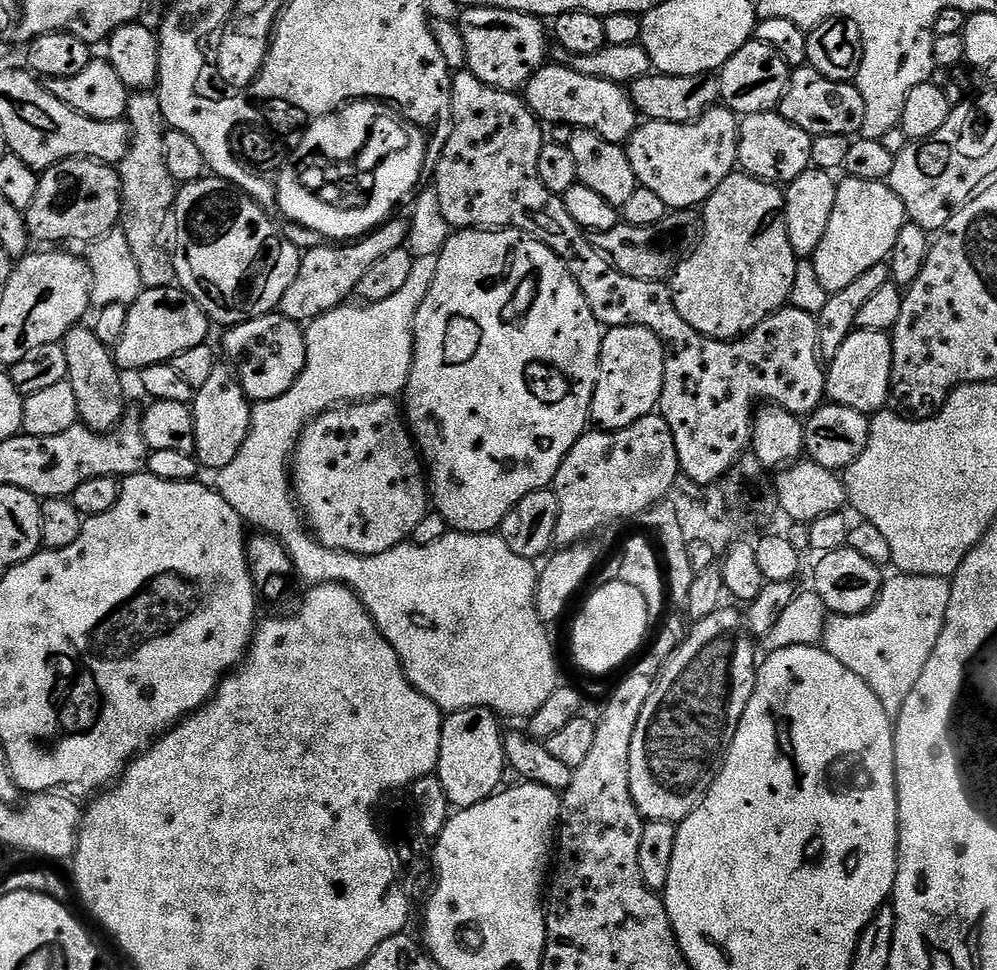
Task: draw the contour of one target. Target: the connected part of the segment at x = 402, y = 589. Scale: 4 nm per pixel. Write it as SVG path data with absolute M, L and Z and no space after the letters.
M438 255L415 258L412 262L410 278L402 286L402 290L398 290L398 294L394 294L390 298L382 298L382 302L377 304L361 303L359 305L360 308L348 308L349 306L331 308L330 311L321 314L317 320L311 321L304 328L306 366L302 370L298 382L294 382L294 386L290 386L290 390L286 390L286 394L282 394L273 400L261 400L253 407L250 434L246 438L246 442L242 442L242 450L238 450L238 454L234 457L234 462L230 462L230 466L221 468L215 473L216 481L214 481L214 487L222 498L226 498L226 502L230 502L230 506L240 515L240 519L244 521L245 525L252 527L253 524L253 529L277 536L284 543L284 549L290 554L290 558L296 567L297 577L301 581L303 579L308 580L307 583L309 585L345 584L345 586L351 588L366 606L366 610L372 616L372 621L378 626L378 630L386 638L386 642L390 642L390 646L394 646L394 650L400 655L400 661L404 667L404 672L408 675L408 681L422 694L426 694L426 698L430 698L430 702L438 705L441 712L451 714L461 712L463 708L491 708L497 714L509 712L512 716L530 718L538 710L542 710L542 706L546 703L546 698L550 698L550 694L554 694L554 690L558 686L558 680L556 680L556 656L552 653L552 640L548 637L549 629L544 621L541 620L539 614L536 613L536 578L538 568L533 561L514 554L514 550L510 550L510 546L506 546L506 542L499 534L477 534L455 530L447 532L438 542L430 542L430 546L418 546L411 542L405 542L399 544L396 548L391 548L382 554L374 554L373 556L359 556L353 552L339 552L317 542L316 537L308 531L302 519L302 513L294 499L294 489L290 479L290 461L295 453L296 443L300 441L300 436L304 433L304 427L307 424L312 423L323 412L331 412L334 408L355 404L361 400L396 398L407 388L408 375L412 369L414 318L418 314L418 306L422 306L426 294L430 294L430 286L434 282L434 274L438 274Z

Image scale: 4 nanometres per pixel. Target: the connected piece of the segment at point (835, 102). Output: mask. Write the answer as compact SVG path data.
M810 66L791 69L788 89L780 99L778 111L786 122L798 126L798 130L806 130L812 137L838 134L852 138L859 133L862 122L866 122L866 102L862 102L862 94L855 83L831 80Z

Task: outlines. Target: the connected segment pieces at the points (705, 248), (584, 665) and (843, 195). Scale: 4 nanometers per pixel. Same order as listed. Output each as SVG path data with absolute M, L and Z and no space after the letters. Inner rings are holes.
M737 170L727 176L702 205L700 243L692 249L692 255L680 261L670 277L674 310L678 310L698 334L709 336L711 340L738 340L789 303L797 263L786 234L783 191L777 185Z
M613 578L609 584L602 585L577 614L572 624L572 656L582 671L604 676L615 668L623 669L645 647L644 635L648 631L646 598L625 580Z
M849 176L836 186L834 214L830 214L830 226L818 250L810 257L818 282L831 294L846 290L870 266L885 263L898 242L898 234L906 222L906 213L898 194L883 180L862 182L862 178Z

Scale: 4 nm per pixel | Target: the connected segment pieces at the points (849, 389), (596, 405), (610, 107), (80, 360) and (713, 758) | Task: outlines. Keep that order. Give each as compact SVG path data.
M854 330L830 358L824 378L824 394L831 403L875 414L888 403L892 389L892 337L886 332Z
M622 326L604 332L598 382L592 399L591 423L613 432L657 411L664 385L664 347L659 338L642 326Z
M548 62L539 68L528 83L522 89L524 102L528 109L533 112L537 120L545 125L568 124L572 129L585 128L591 132L597 132L606 142L614 142L623 145L638 127L638 113L632 104L632 97L627 87L606 82L602 78L590 78L586 74L578 74L570 66L560 62Z
M77 326L68 331L62 341L66 350L66 366L70 386L74 386L74 395L78 398L79 423L90 430L108 434L124 418L124 384L120 381L121 369L116 367L116 358L109 345L98 342L95 331Z
M721 606L717 612L695 621L687 629L684 641L677 646L676 653L668 659L668 665L660 671L660 677L656 679L656 685L650 698L646 698L646 706L642 706L642 718L638 718L638 726L634 730L634 742L630 742L630 762L628 765L630 766L630 798L634 798L634 806L645 821L670 822L678 826L701 804L705 794L708 793L710 786L716 780L717 774L720 773L720 768L724 765L724 755L732 744L734 734L738 730L738 722L742 722L742 714L754 694L758 671L758 656L756 660L756 648L752 645L755 643L753 637L748 635L748 629L744 627L743 615L728 607Z

